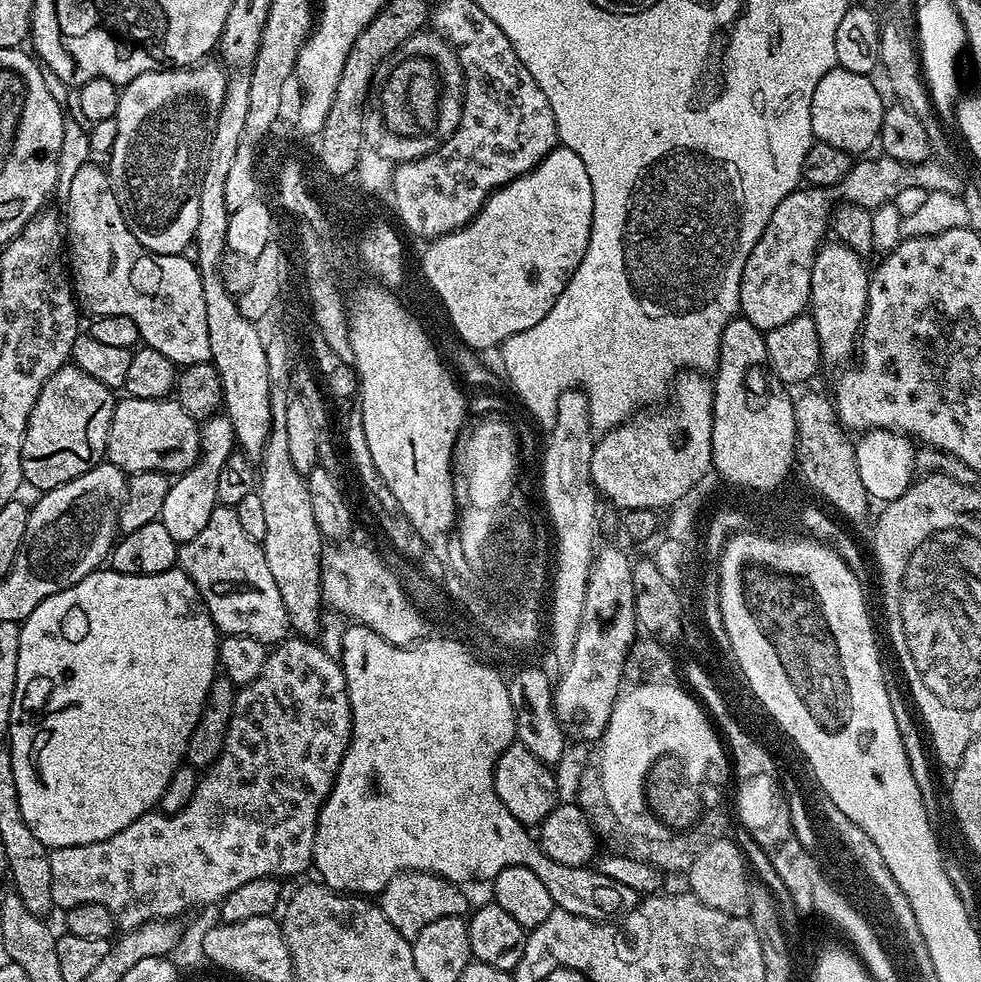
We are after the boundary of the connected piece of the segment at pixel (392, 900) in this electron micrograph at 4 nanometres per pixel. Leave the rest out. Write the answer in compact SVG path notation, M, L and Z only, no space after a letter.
M399 872L378 894L378 903L382 914L390 918L390 926L398 930L408 940L415 940L430 922L438 922L438 918L464 916L469 911L468 900L463 896L461 885L444 880L432 872Z

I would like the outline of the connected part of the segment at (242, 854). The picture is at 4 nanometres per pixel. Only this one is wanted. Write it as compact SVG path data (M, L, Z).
M289 638L275 645L269 651L266 662L262 666L262 674L254 678L254 682L243 685L236 693L234 714L228 723L226 742L222 746L222 754L200 776L198 786L194 790L194 798L180 812L166 813L159 810L148 812L142 818L130 822L126 830L118 830L110 838L102 842L90 842L86 846L66 846L53 848L48 853L50 858L50 883L54 890L53 905L57 909L67 910L79 904L101 904L112 911L116 917L117 929L137 928L151 920L171 920L183 917L183 912L191 908L200 908L203 904L219 905L238 886L245 882L254 882L254 878L281 878L280 876L300 876L307 868L313 867L314 834L318 826L318 818L322 806L328 800L330 790L336 781L338 770L342 766L342 758L352 741L352 711L344 670L335 655L332 656L324 648L312 644L308 638Z

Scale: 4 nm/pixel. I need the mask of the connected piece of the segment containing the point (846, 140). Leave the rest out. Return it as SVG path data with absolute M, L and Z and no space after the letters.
M837 66L824 75L822 82L818 82L810 102L810 122L813 137L819 143L838 146L838 150L849 154L864 154L871 144L873 147L879 141L886 101L880 97L872 79L871 75L854 74Z

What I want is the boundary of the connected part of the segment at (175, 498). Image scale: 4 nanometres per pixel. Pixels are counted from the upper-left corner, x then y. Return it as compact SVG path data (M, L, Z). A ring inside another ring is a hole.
M213 414L200 424L200 456L181 475L175 477L168 485L166 502L162 502L161 517L168 516L197 516L203 518L209 516L218 506L216 495L218 494L218 474L222 466L226 466L226 458L233 455L237 447L234 426L228 421L227 415Z

